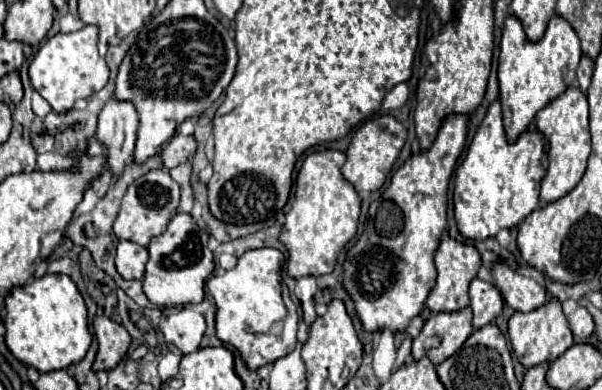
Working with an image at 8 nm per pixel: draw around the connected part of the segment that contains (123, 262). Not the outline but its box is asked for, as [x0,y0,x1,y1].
[115,240,147,280]

